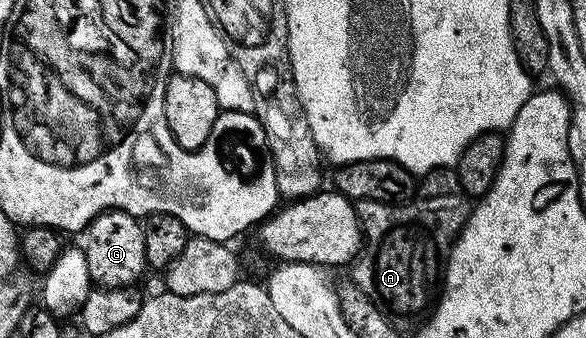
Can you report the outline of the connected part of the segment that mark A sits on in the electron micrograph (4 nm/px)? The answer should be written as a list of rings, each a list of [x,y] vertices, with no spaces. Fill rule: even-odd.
[[[451,169],[430,172],[418,184],[415,196],[405,203],[358,200],[355,203],[355,212],[359,214],[359,223],[363,226],[365,246],[358,259],[350,264],[350,278],[361,289],[361,293],[372,299],[380,311],[392,320],[417,318],[423,310],[426,312],[432,306],[437,284],[445,271],[447,256],[451,254],[455,238],[463,231],[471,208],[469,197],[461,189],[458,174]]]

